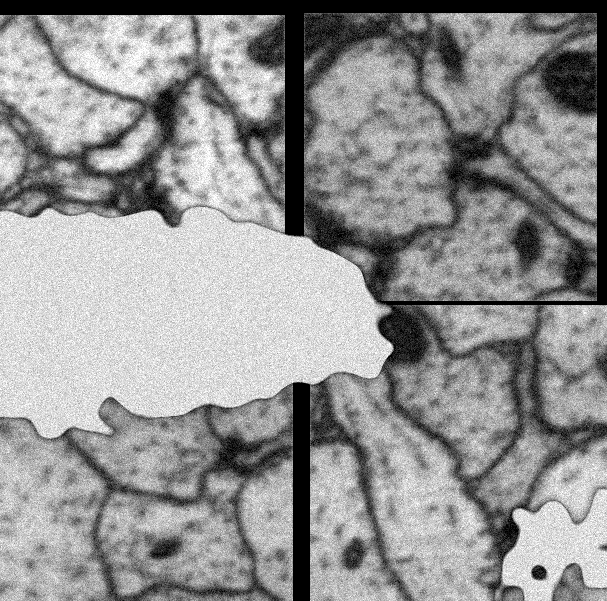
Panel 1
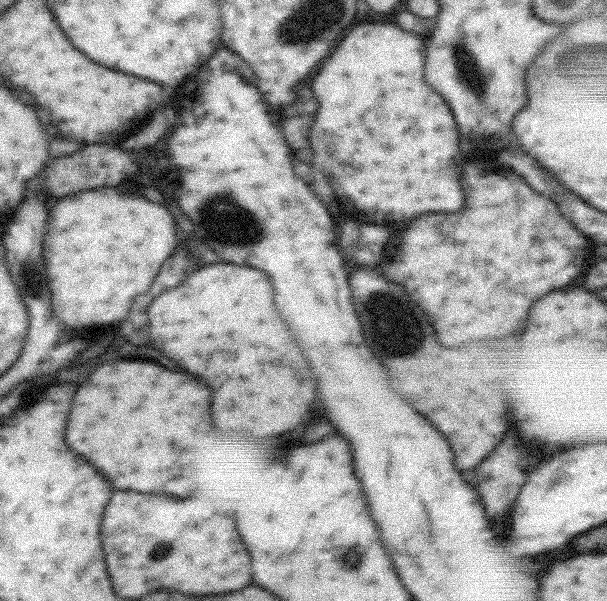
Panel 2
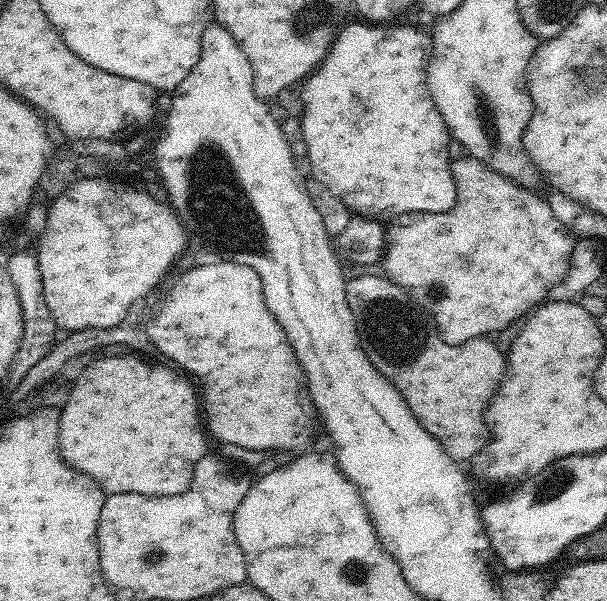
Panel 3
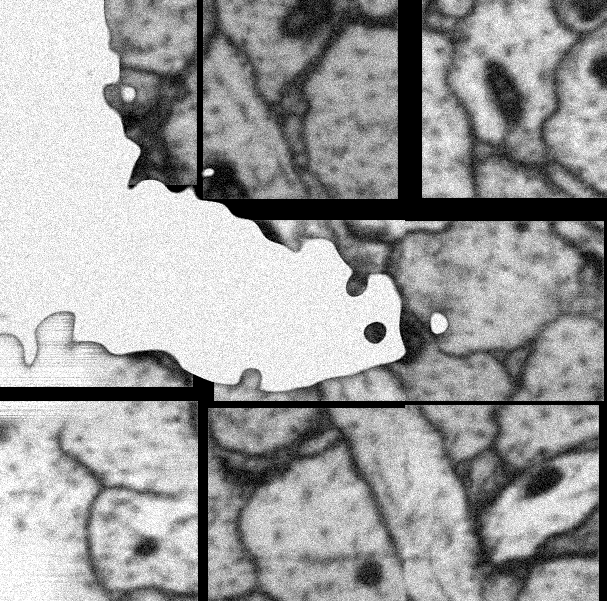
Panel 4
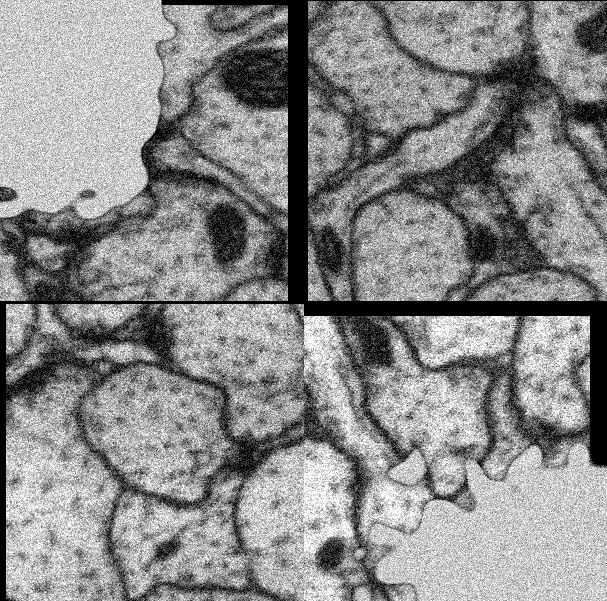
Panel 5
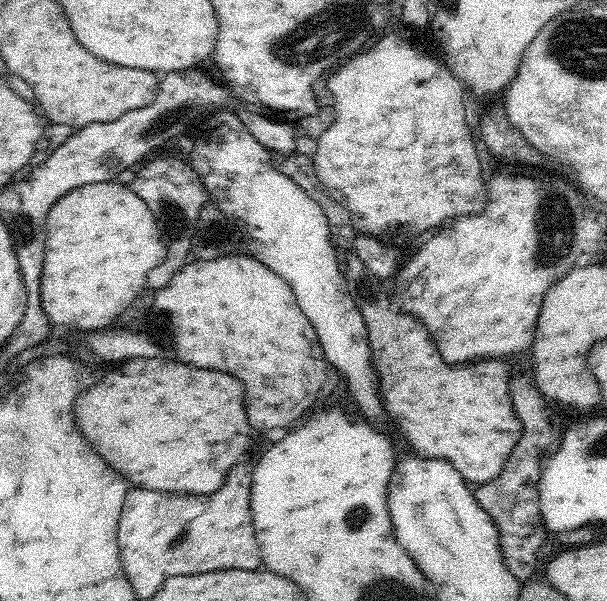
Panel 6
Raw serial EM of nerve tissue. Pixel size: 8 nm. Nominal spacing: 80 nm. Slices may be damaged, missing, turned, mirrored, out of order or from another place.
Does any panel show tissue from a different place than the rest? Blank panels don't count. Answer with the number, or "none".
none

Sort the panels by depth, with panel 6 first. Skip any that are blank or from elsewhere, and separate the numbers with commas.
6, 5, 1, 2, 4, 3

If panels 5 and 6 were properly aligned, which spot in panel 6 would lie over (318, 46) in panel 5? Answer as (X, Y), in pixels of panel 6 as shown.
(1, 37)

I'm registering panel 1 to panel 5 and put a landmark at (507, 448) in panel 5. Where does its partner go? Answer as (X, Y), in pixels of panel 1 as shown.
(542, 432)

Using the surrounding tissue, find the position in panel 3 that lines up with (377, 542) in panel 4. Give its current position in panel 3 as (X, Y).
(362, 535)

